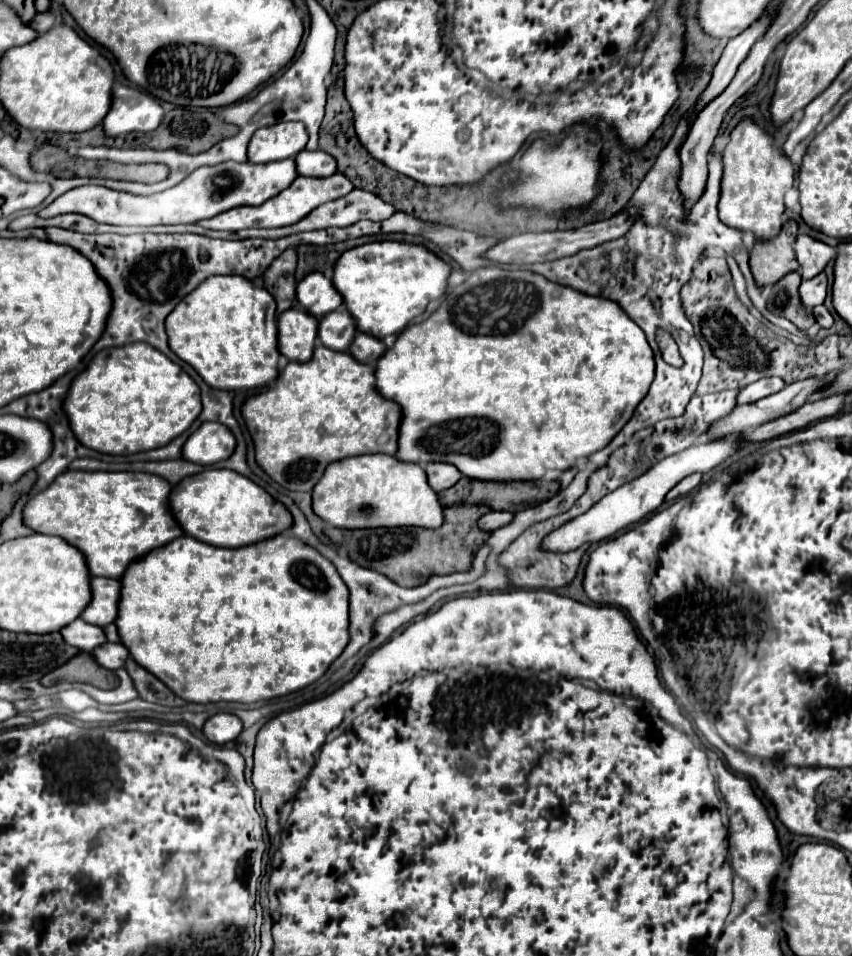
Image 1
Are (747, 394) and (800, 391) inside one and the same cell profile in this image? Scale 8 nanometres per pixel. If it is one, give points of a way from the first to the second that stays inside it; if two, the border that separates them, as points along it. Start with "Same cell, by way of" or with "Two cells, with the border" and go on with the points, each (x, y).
Two cells, with the border (737, 405), (755, 403), (760, 399), (768, 397), (768, 395), (778, 393), (778, 391), (781, 391), (787, 384)

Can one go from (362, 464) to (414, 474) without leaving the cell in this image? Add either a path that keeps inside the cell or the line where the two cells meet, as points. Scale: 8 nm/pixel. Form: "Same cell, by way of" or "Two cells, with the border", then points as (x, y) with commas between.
Same cell, by way of (363, 462)

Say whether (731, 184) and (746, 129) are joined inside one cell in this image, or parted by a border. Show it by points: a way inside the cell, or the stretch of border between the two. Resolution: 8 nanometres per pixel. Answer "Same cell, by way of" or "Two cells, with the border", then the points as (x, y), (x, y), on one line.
Same cell, by way of (744, 168), (754, 149)

